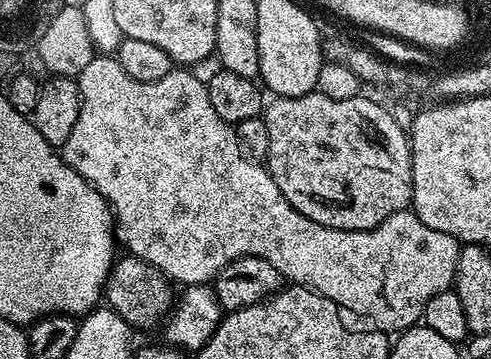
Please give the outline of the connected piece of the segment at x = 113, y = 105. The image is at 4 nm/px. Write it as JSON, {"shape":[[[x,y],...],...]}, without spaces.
{"shape":[[[99,53],[93,61],[89,61],[89,65],[85,65],[85,69],[81,69],[81,73],[77,76],[81,109],[77,113],[77,125],[73,125],[73,133],[69,133],[69,141],[65,141],[61,154],[64,161],[81,177],[85,177],[93,184],[111,206],[111,214],[115,221],[115,238],[121,244],[122,250],[153,265],[161,273],[165,273],[168,279],[179,285],[210,284],[219,271],[225,269],[225,265],[229,265],[234,259],[240,259],[246,255],[261,257],[269,261],[269,265],[277,265],[284,280],[325,296],[344,312],[352,311],[355,315],[364,315],[365,318],[372,319],[375,322],[372,324],[384,333],[392,333],[391,331],[402,333],[407,328],[416,326],[422,320],[425,305],[429,305],[429,301],[433,301],[437,293],[448,290],[456,282],[461,246],[459,240],[449,237],[449,233],[437,233],[437,229],[429,229],[429,225],[425,225],[425,221],[418,219],[411,209],[393,213],[393,217],[389,217],[380,227],[374,227],[372,231],[342,231],[309,221],[309,217],[297,213],[297,209],[293,209],[293,205],[285,201],[281,189],[277,189],[266,166],[262,162],[254,163],[256,160],[244,150],[243,140],[240,139],[236,128],[232,124],[221,121],[221,117],[217,117],[217,112],[213,110],[213,105],[209,101],[206,82],[202,78],[199,80],[197,76],[190,75],[187,71],[190,70],[173,69],[156,83],[133,81],[133,77],[129,77],[129,73],[121,69],[118,58]]]}

